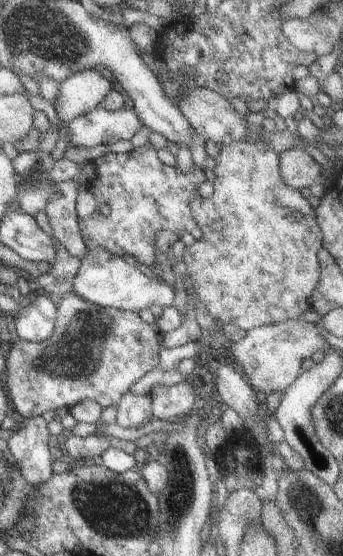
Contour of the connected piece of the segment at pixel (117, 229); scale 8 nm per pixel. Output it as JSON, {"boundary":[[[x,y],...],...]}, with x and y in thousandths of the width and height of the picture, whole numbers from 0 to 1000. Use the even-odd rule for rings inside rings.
{"boundary":[[[423,255],[397,268],[359,275],[315,273],[268,288],[277,297],[277,322],[254,331],[259,344],[271,347],[271,354],[283,362],[283,376],[259,390],[230,394],[224,401],[233,424],[254,448],[300,444],[306,451],[347,459],[347,462],[359,462],[364,457],[388,460],[405,480],[426,482],[472,464],[458,455],[455,444],[429,441],[434,430],[446,430],[446,423],[440,423],[446,415],[493,412],[525,423],[557,419],[574,412],[574,405],[557,390],[551,363],[577,353],[574,338],[601,324],[592,308],[563,295],[551,311],[534,311],[510,295],[496,300],[469,293],[452,273],[455,268],[440,255]]]}

